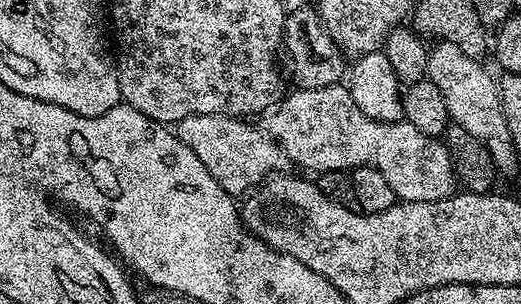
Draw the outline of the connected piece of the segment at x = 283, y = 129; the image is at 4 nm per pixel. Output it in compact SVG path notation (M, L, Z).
M334 85L332 87L310 87L308 89L297 89L294 90L294 95L286 94L282 98L281 102L276 107L272 108L264 116L265 123L263 122L264 130L277 142L282 149L285 150L286 158L293 164L298 163L301 167L306 167L307 170L313 172L323 171L348 171L352 172L354 167L374 167L379 169L379 173L383 173L383 178L387 181L387 185L391 185L391 189L397 195L398 200L414 203L415 201L439 201L445 199L448 195L454 194L455 191L455 176L453 174L453 162L451 157L447 153L444 142L436 135L428 135L423 133L419 129L415 129L415 125L411 125L407 122L399 123L384 123L383 121L375 121L371 117L364 115L360 109L358 109L354 103L351 93L349 92L348 86L345 85Z

